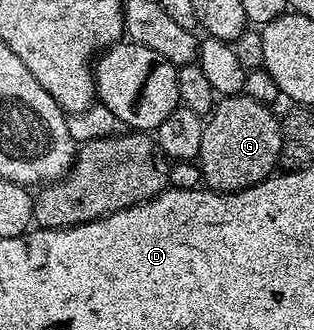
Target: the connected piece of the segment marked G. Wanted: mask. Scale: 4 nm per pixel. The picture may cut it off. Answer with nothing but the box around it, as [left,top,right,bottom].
[197,94,283,194]

